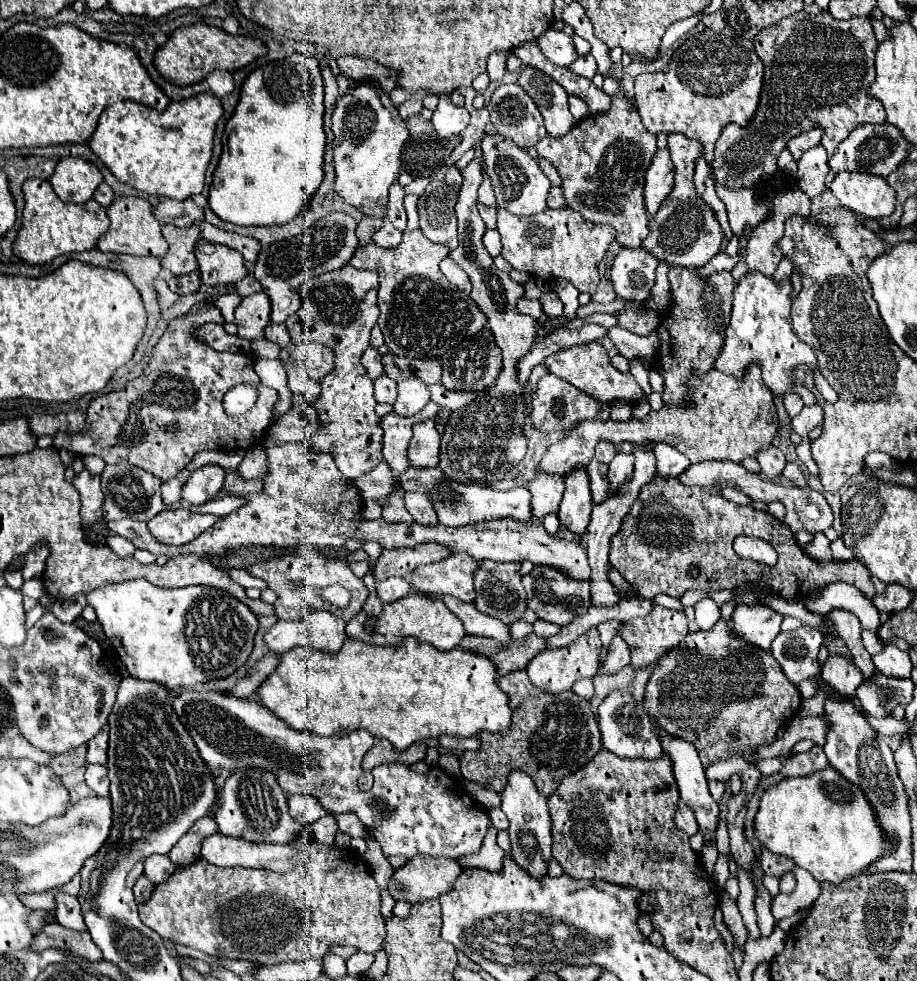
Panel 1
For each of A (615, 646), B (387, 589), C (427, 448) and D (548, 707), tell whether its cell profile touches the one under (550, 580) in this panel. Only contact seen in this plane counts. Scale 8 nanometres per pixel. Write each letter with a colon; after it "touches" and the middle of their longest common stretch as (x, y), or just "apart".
A: apart
B: apart
C: apart
D: apart

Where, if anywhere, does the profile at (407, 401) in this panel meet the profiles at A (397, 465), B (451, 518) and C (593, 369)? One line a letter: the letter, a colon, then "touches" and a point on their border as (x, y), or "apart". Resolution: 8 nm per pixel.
A: touches (410, 415)
B: apart
C: apart

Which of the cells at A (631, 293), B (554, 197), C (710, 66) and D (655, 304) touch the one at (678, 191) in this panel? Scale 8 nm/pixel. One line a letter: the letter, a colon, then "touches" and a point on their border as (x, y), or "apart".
A: touches (649, 253)
B: apart
C: touches (690, 138)
D: touches (665, 262)

